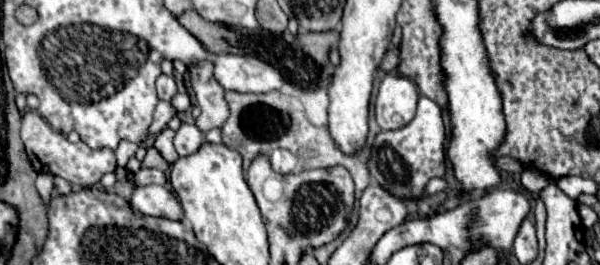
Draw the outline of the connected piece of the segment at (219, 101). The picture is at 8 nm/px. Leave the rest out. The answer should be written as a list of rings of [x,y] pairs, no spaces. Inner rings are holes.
[[[193,63],[189,65],[191,89],[195,93],[195,103],[201,109],[203,125],[197,125],[201,131],[209,131],[213,127],[221,127],[229,115],[229,107],[225,101],[223,87],[213,77],[213,63]]]

